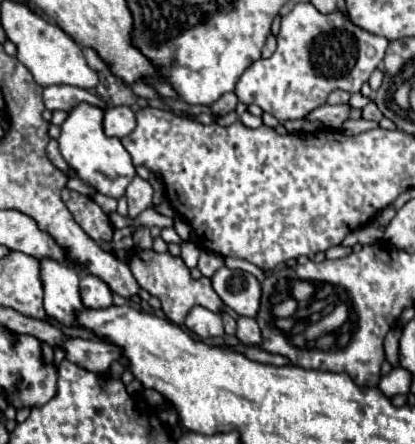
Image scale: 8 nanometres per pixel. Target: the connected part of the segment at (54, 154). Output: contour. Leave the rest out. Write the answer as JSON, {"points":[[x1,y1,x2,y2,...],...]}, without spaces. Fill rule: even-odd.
{"points":[[50,140,48,142,48,148,46,148,46,154,48,154,48,158,50,158,50,162,58,168,58,170,62,170,64,174,68,174,70,172,70,166,64,162,64,158,60,156,60,150,58,150,58,142,56,140]]}

